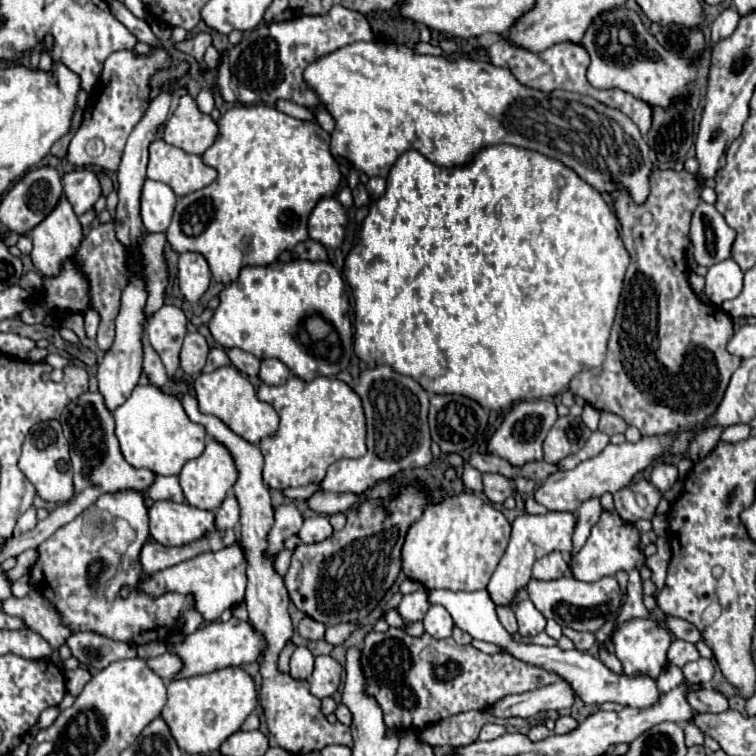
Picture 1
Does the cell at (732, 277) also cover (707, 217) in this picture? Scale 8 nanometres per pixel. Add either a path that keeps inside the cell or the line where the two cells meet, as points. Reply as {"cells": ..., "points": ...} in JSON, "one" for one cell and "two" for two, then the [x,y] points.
{"cells":"two","points":[[708,268],[711,268],[712,266],[714,266],[714,264],[718,264],[718,262],[729,260],[731,257]]}

